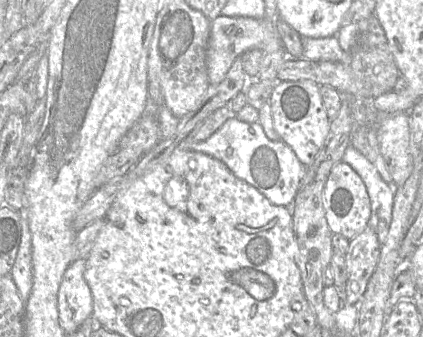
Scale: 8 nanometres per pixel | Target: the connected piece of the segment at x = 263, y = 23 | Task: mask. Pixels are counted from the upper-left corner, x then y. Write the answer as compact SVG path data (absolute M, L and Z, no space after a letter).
M218 16L211 22L207 43L207 73L210 85L219 84L225 78L236 58L251 49L262 51L269 39L278 36L275 21L265 18Z

